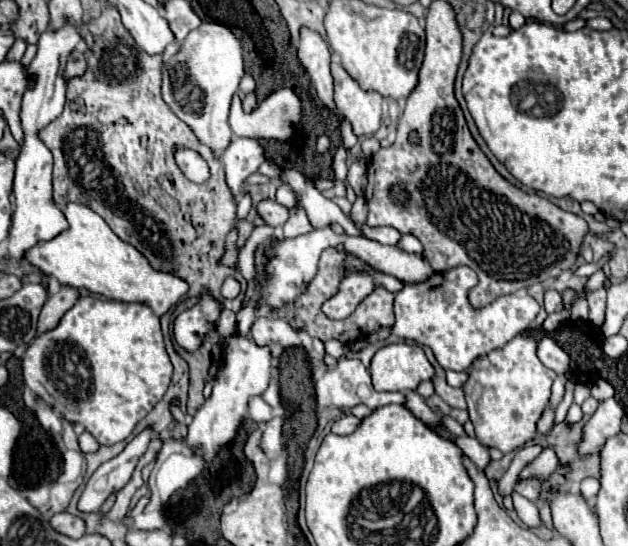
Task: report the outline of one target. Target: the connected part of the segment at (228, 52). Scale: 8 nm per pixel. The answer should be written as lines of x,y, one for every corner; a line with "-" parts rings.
210,18
192,30
178,46
178,50
166,56
162,62
162,100
184,124
192,128
198,142
208,146
216,158
222,158
232,142
228,114
232,96
238,92
242,76
244,58
240,40
228,26

